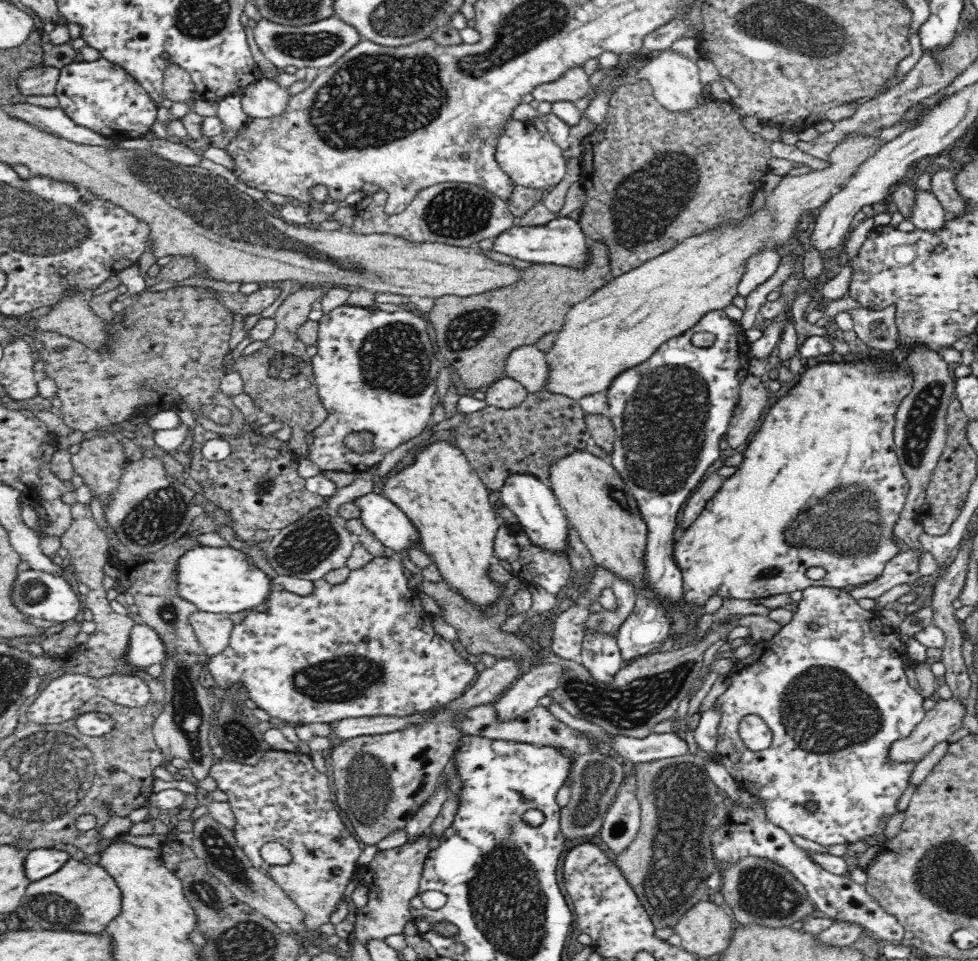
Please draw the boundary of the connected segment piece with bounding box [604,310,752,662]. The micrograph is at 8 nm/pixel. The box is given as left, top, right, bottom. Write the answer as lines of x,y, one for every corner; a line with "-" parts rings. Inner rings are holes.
723,310
707,312
690,331
662,342
648,360
614,376
606,390
607,409
604,414
612,421
615,430
609,460
628,485
648,529
642,586
637,589
635,607
630,616
623,620
617,630
617,645
625,662
648,654
652,648
660,646
660,642
666,641
671,632
671,614
683,594
682,573
672,559
675,542
672,534
682,504
688,500
692,490
700,485
704,472
724,454
719,447
720,440
727,433
732,412
737,406
740,382
748,375
748,365
752,358
751,343
744,333
745,330
736,321
730,320
-
699,332
715,334
715,342
711,346
695,346
692,335

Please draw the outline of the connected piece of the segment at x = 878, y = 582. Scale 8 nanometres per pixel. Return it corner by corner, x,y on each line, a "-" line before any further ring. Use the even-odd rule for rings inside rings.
908,549
906,552
890,558
884,566
882,574
869,582
862,588
851,588
848,590
849,595
852,598
858,600
858,598
878,598
882,596
884,592
907,582
914,582
918,580
918,559
916,559
916,553
914,550

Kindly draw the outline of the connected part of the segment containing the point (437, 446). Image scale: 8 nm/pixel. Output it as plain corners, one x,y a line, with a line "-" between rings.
451,439
424,443
414,455
414,462
392,476
386,476
381,494
399,506
414,523
419,532
423,552
431,559
444,580
457,588
460,594
477,606
492,606
498,602
504,585
498,585
488,576
488,568
494,563
494,536
498,521
490,507
488,489
469,464
467,456

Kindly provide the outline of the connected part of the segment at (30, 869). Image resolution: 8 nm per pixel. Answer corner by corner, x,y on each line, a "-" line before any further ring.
55,848
32,849
24,858
24,875
30,882
36,882
60,870
68,858
70,854

